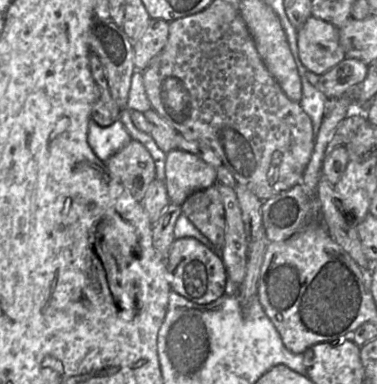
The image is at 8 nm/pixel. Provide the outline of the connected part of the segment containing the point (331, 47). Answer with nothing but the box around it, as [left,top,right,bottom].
[297,16,346,76]

